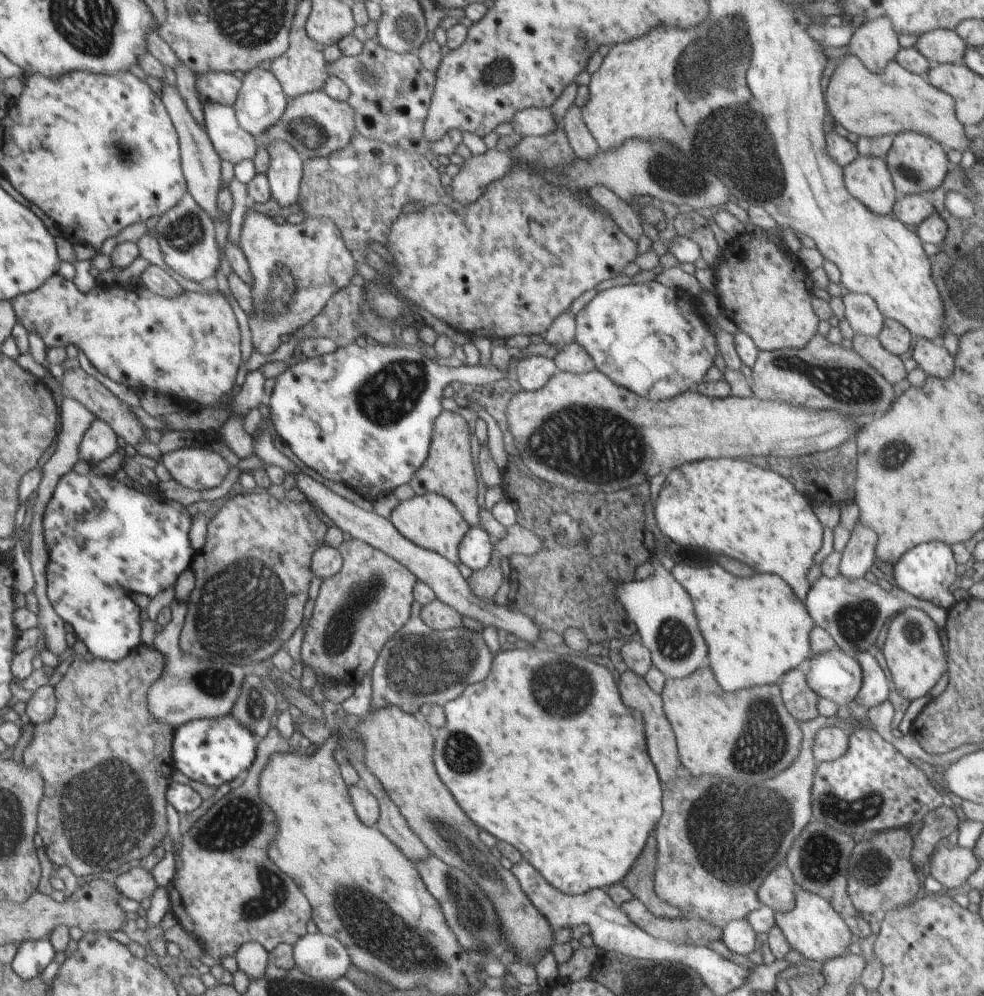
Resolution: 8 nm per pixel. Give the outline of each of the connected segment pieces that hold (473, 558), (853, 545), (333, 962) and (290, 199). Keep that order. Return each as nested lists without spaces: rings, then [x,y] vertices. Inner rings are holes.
[[[474,525],[460,541],[458,558],[473,571],[484,570],[492,558],[493,543],[482,527]]]
[[[857,522],[846,548],[841,552],[840,575],[848,580],[863,578],[875,563],[876,532]]]
[[[320,931],[306,934],[293,944],[296,967],[316,980],[338,980],[345,976],[351,960],[344,945]]]
[[[276,140],[276,142],[267,142],[266,152],[270,156],[270,162],[268,164],[268,170],[266,170],[266,176],[269,180],[270,190],[272,192],[272,198],[276,200],[277,204],[281,207],[291,207],[295,205],[299,200],[299,191],[303,188],[300,184],[303,181],[303,158],[299,152],[296,152],[288,142],[282,142],[282,140]]]

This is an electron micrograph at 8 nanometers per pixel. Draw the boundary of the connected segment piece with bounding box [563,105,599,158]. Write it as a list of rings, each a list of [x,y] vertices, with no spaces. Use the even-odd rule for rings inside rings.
[[[570,106],[564,115],[563,124],[569,144],[576,156],[590,158],[598,154],[599,146],[582,120],[580,107]]]

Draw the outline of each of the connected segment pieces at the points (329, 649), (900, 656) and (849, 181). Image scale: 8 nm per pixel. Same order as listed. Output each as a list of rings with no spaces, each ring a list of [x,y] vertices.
[[[343,540],[338,550],[344,560],[342,568],[338,574],[322,581],[312,617],[305,629],[300,662],[303,666],[312,668],[315,674],[326,674],[338,684],[356,685],[363,676],[371,674],[384,644],[408,622],[414,600],[413,588],[418,580],[409,568],[404,568],[392,556],[376,550],[363,540]]]
[[[914,607],[898,612],[890,621],[883,655],[895,689],[902,698],[910,701],[930,692],[948,668],[947,654],[944,652],[936,623],[926,612]]]
[[[858,156],[843,167],[848,192],[878,216],[892,215],[899,193],[887,163],[874,156]]]

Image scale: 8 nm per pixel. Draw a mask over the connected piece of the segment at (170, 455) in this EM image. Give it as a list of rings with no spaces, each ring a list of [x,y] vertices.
[[[180,447],[162,455],[161,462],[176,482],[190,490],[210,490],[220,486],[231,465],[212,450]]]

